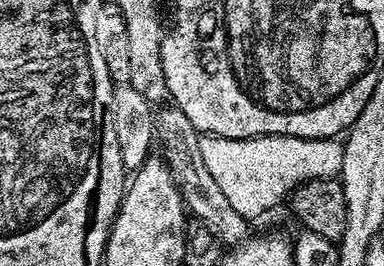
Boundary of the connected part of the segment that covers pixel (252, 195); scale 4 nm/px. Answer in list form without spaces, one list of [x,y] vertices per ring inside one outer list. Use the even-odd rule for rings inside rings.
[[[211,134],[200,137],[202,162],[210,170],[214,182],[230,201],[238,214],[249,218],[260,216],[287,201],[292,191],[308,180],[330,180],[339,177],[342,170],[344,145],[333,138],[298,138],[261,134],[245,140],[231,140]]]

